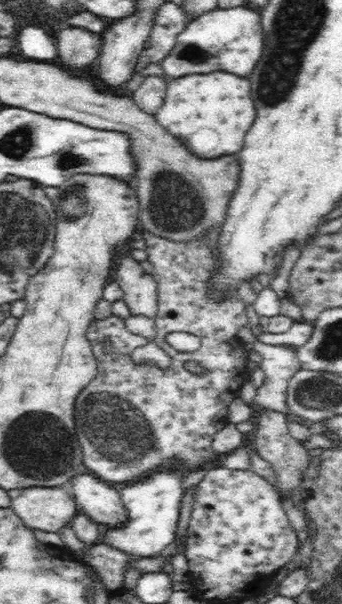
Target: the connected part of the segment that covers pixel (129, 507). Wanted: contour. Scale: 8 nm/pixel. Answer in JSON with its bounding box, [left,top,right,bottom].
[101,470,185,557]

